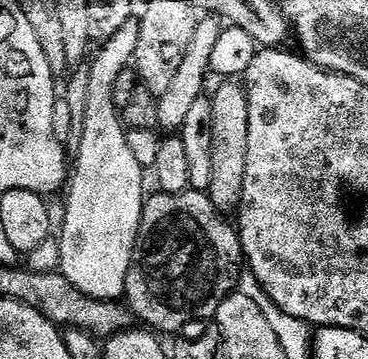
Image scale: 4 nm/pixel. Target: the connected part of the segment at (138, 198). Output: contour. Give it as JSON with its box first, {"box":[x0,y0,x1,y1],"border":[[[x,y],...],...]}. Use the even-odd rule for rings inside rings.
{"box":[58,39,146,301],"border":[[[128,39],[125,45],[120,45],[117,40],[108,40],[103,42],[97,49],[98,53],[91,58],[91,65],[88,65],[87,73],[89,75],[89,90],[87,90],[87,108],[86,117],[84,118],[84,132],[82,134],[82,141],[76,150],[74,157],[74,164],[68,183],[66,194],[66,213],[64,215],[64,223],[62,225],[62,233],[58,235],[60,244],[60,264],[59,268],[64,277],[70,279],[70,283],[73,283],[74,287],[78,287],[83,294],[90,295],[91,298],[102,299],[103,301],[119,300],[125,291],[126,275],[129,274],[130,263],[133,259],[133,249],[137,243],[137,235],[141,225],[141,213],[144,210],[144,203],[146,200],[146,192],[144,193],[144,175],[146,175],[145,168],[143,168],[136,156],[131,151],[127,141],[127,130],[122,120],[122,115],[114,103],[114,86],[117,83],[118,75],[125,69],[131,66],[131,63],[135,60],[137,51],[137,43],[134,39]]]}

